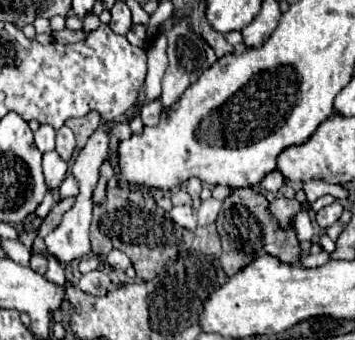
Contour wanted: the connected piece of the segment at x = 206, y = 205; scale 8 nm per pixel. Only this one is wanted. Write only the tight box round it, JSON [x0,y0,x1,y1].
[199,197,221,227]

